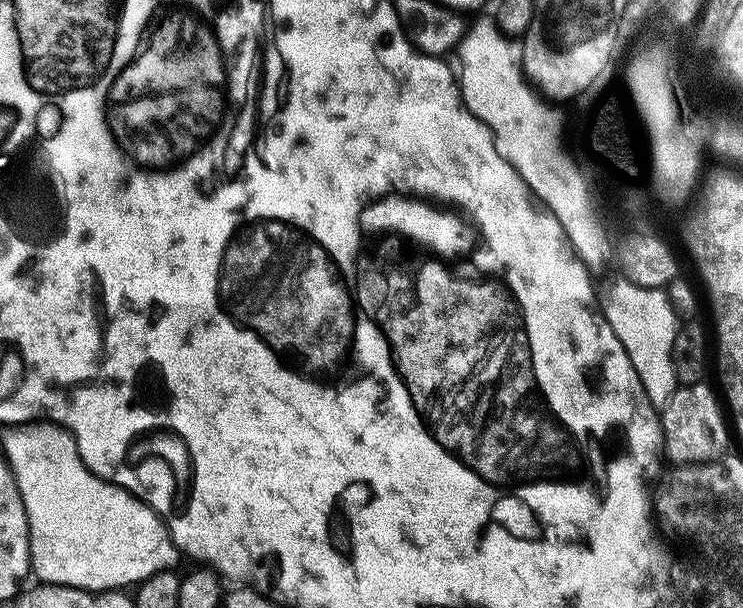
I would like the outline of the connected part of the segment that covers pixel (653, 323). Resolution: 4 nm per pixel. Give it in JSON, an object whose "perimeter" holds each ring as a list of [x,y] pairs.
{"perimeter":[[[620,272],[607,276],[598,284],[598,304],[601,312],[630,355],[630,362],[633,363],[651,404],[662,410],[678,387],[671,360],[678,317],[663,289],[639,287]]]}

